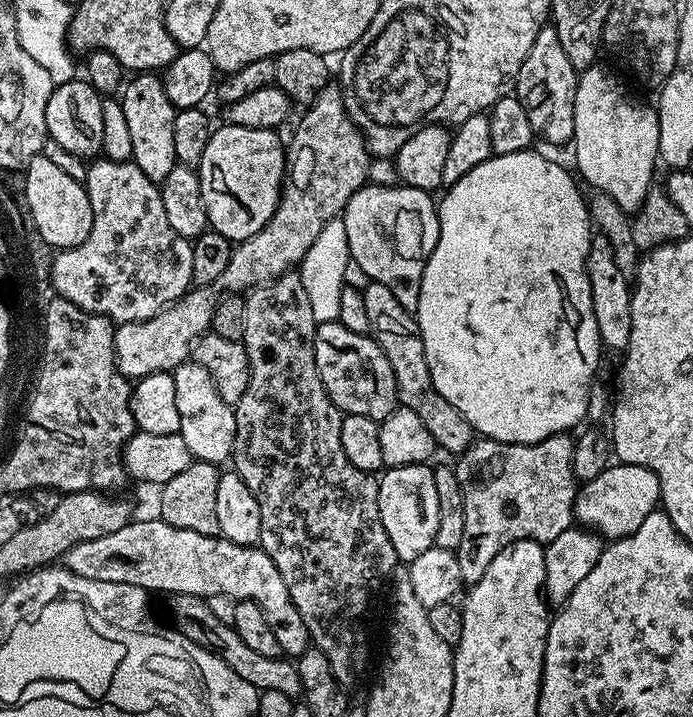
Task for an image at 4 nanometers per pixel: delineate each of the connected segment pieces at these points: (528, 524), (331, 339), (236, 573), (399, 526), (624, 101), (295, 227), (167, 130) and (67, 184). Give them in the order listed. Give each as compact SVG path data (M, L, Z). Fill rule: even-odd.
M571 435L551 436L542 442L533 444L503 444L497 440L477 439L455 461L456 477L464 491L464 509L466 510L466 526L462 533L462 546L455 550L458 558L458 570L462 570L462 581L471 586L486 574L486 566L494 562L494 554L502 550L502 546L510 546L510 542L519 540L537 540L547 546L562 534L562 530L573 527L575 500L578 481L572 469Z
M339 320L317 324L314 362L318 366L318 374L322 378L326 394L341 413L350 416L362 414L362 418L379 422L398 407L394 370L390 370L386 354L382 354L371 335L346 330L346 326L342 326Z
M136 518L133 519L132 523L122 526L122 530L114 530L114 534L102 534L102 538L90 538L90 542L78 542L78 546L70 546L70 550L62 557L62 564L63 567L70 569L71 572L78 574L82 578L94 578L98 582L130 582L130 586L142 586L149 594L156 594L156 592L164 592L163 594L194 594L195 596L207 598L221 592L235 601L249 600L260 607L262 614L266 614L266 622L270 622L270 630L274 630L274 638L278 638L278 646L285 657L299 658L312 644L310 634L306 630L306 622L302 618L302 614L298 614L298 610L290 598L290 590L286 590L286 582L282 582L282 574L278 574L278 566L274 566L274 562L259 546L242 546L220 536L203 536L202 534L194 534L194 530L178 530L159 518L153 518L153 520Z
M428 464L398 466L397 468L387 469L378 480L378 514L382 518L382 526L386 526L386 538L390 538L390 546L394 546L394 554L396 555L397 561L411 562L414 558L418 558L418 554L422 554L426 550L433 548L436 542L436 535L438 534L438 490L434 486L433 469Z
M600 64L583 69L577 77L574 104L574 156L577 173L593 187L621 206L624 212L634 214L653 185L654 166L658 164L660 148L660 117L655 107L650 108L636 97Z
M328 83L303 112L304 117L297 122L296 129L292 132L292 144L290 140L290 147L286 152L286 183L280 189L280 201L270 222L266 222L266 226L262 226L256 236L239 241L233 247L226 270L222 270L222 275L209 288L193 287L181 300L175 300L169 308L163 308L161 312L154 314L154 318L115 325L116 369L128 377L129 381L135 382L143 376L159 372L175 372L179 364L185 363L191 357L197 340L211 329L216 302L221 296L247 293L259 284L269 284L285 272L293 271L306 250L310 250L314 238L318 238L318 233L325 228L326 222L337 219L343 213L346 202L350 202L355 192L364 187L368 178L370 153L364 143L364 135L344 108L344 94L339 83Z
M136 74L123 85L119 97L122 114L126 114L126 123L130 130L130 138L134 145L132 163L146 174L155 184L160 184L174 170L176 155L174 154L174 118L177 109L166 98L164 81L156 74Z
M43 154L30 161L23 173L24 188L22 195L30 201L32 212L36 212L36 231L41 241L52 250L63 250L82 246L90 234L92 225L92 211L90 210L90 198L86 194L83 184L74 182L66 170L59 168L50 158Z

